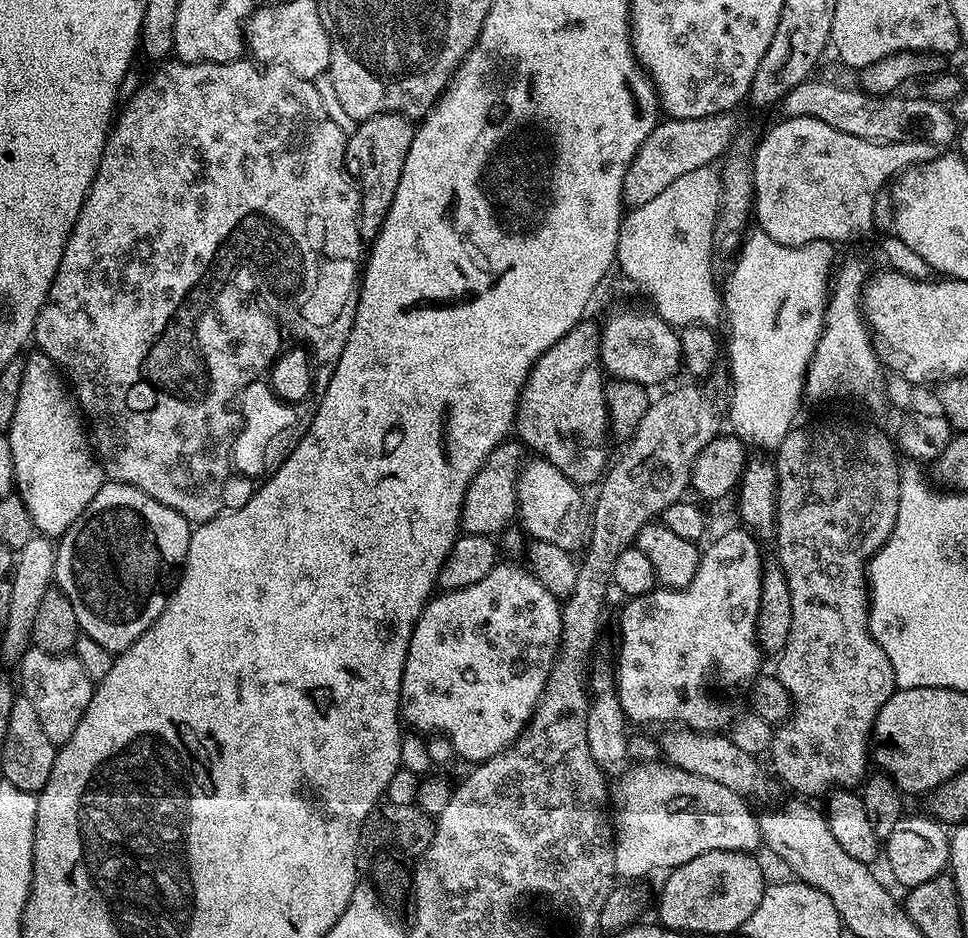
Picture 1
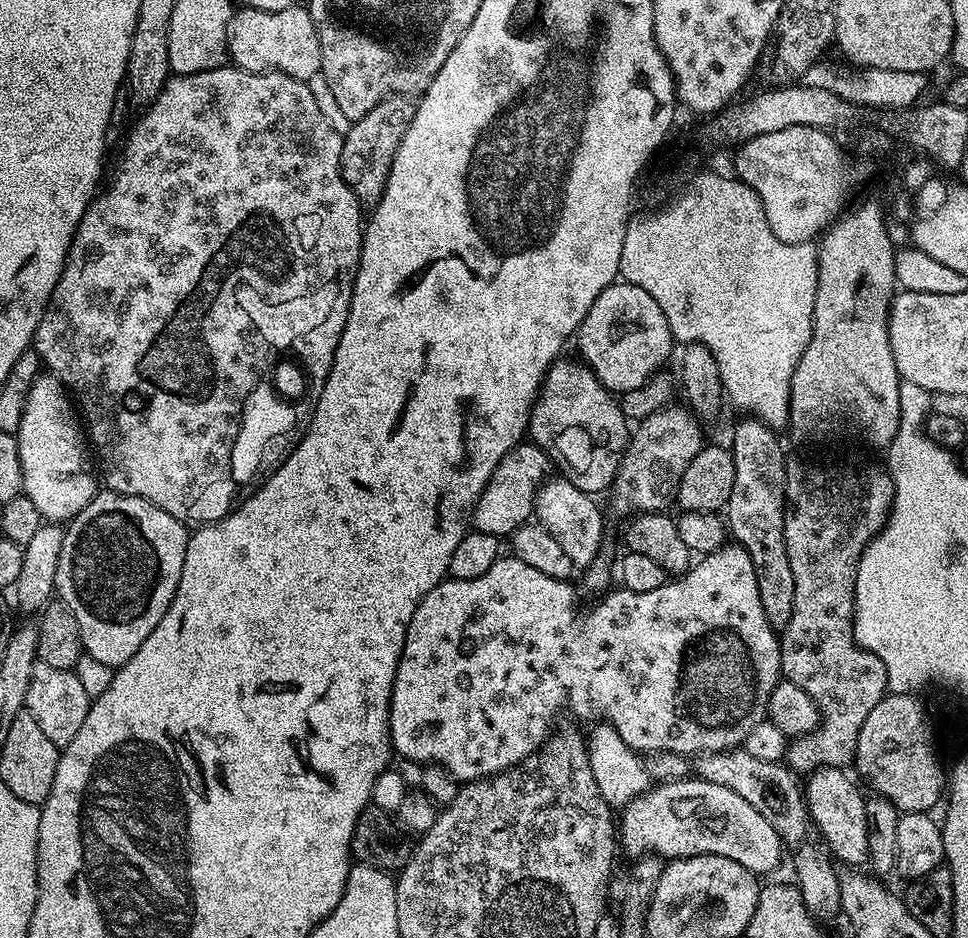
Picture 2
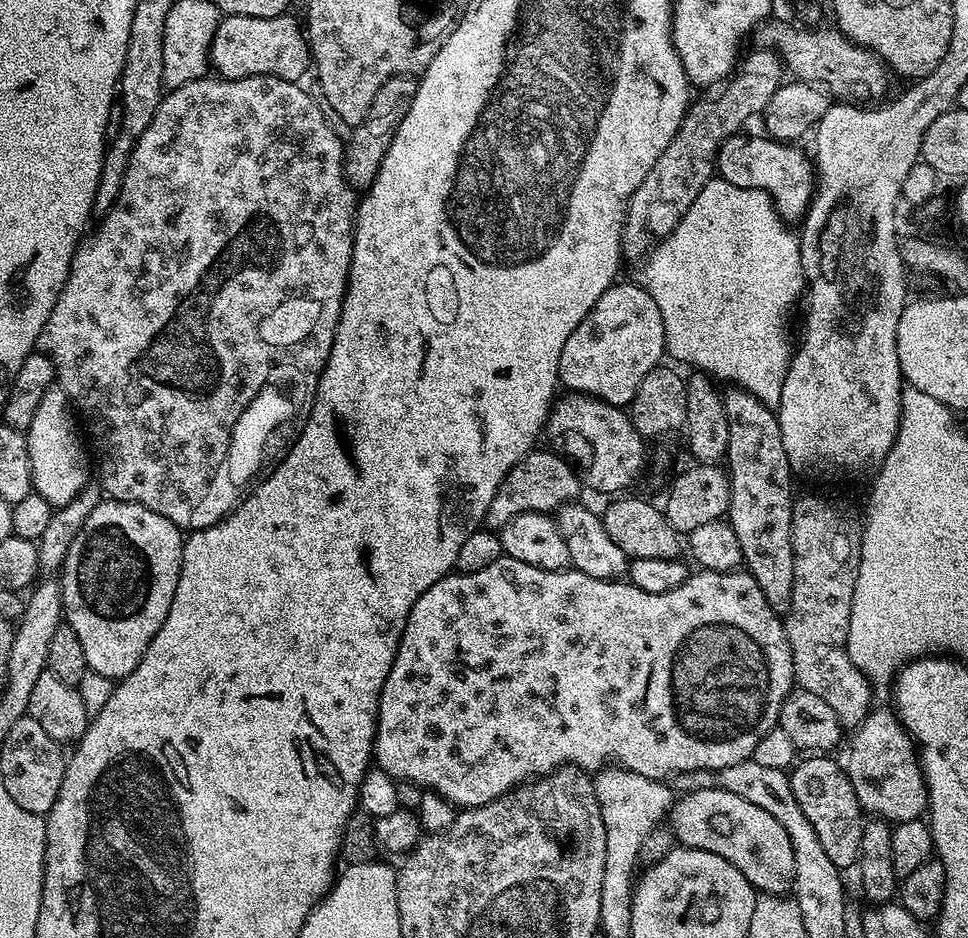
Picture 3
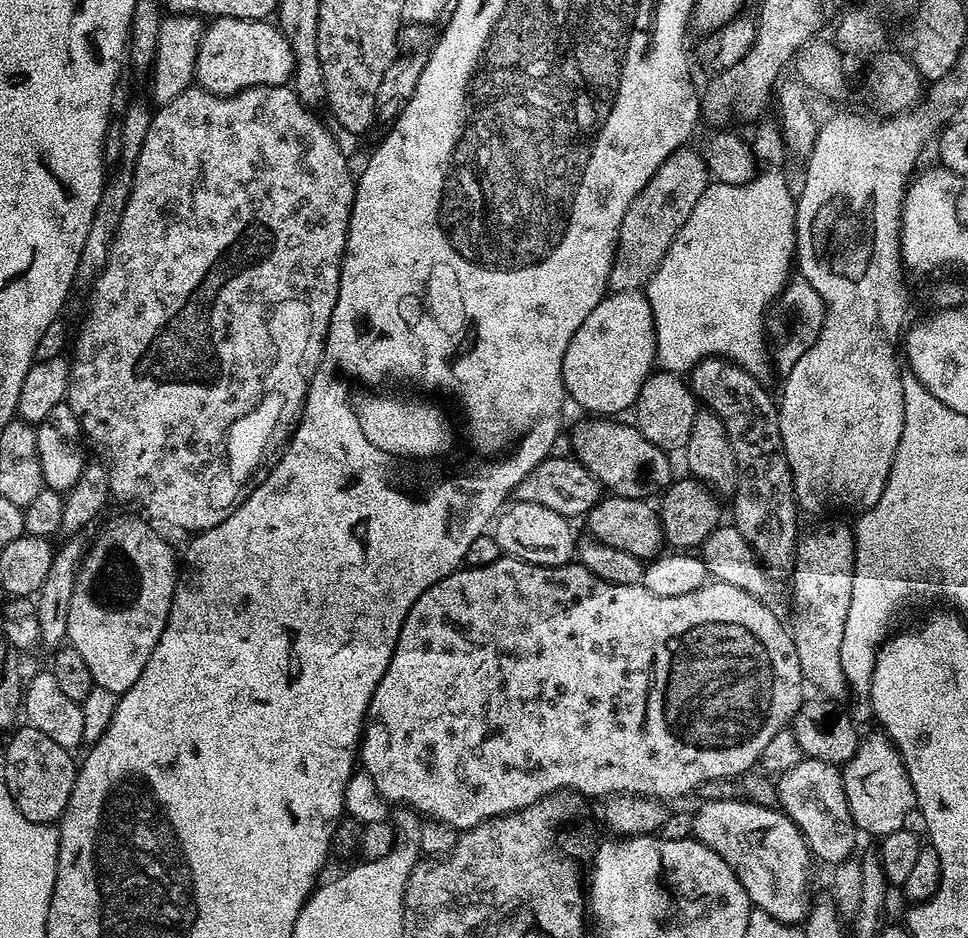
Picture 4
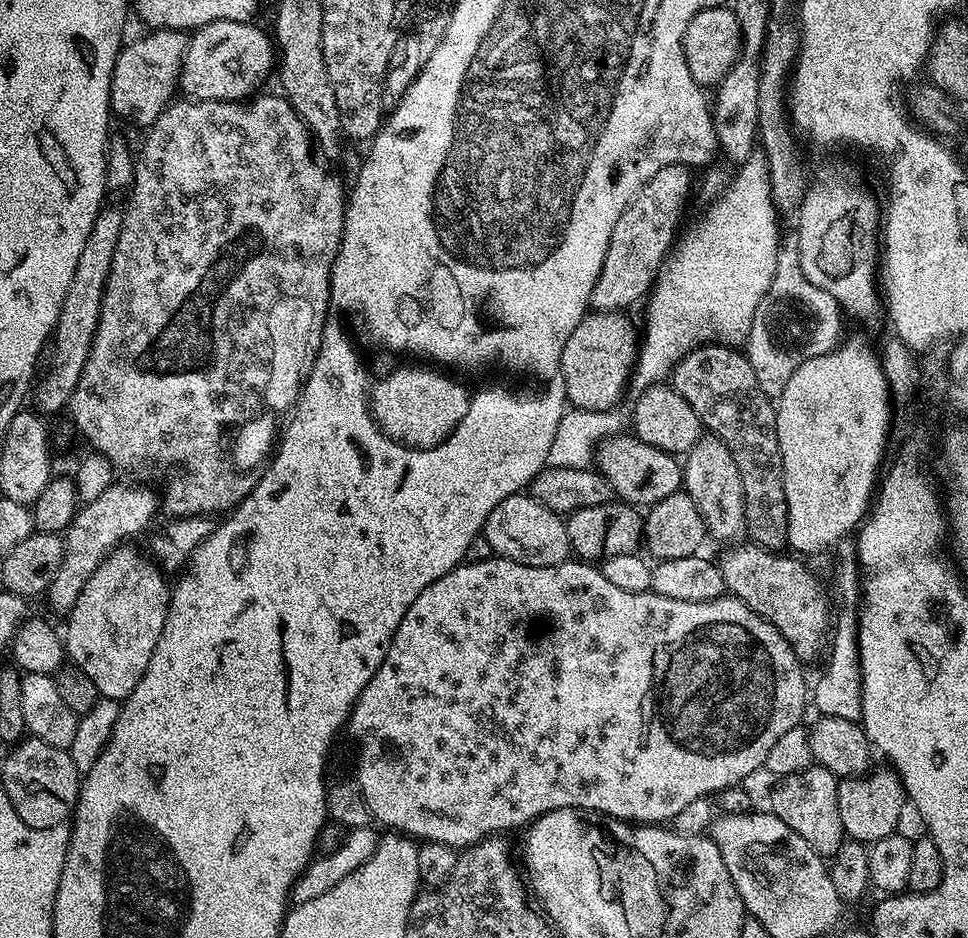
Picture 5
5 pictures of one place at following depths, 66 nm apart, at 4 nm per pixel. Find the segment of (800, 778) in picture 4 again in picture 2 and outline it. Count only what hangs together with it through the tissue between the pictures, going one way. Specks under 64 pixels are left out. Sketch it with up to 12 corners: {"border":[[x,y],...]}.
{"border":[[844,768],[802,784],[819,839],[844,864],[868,862],[865,793]]}

